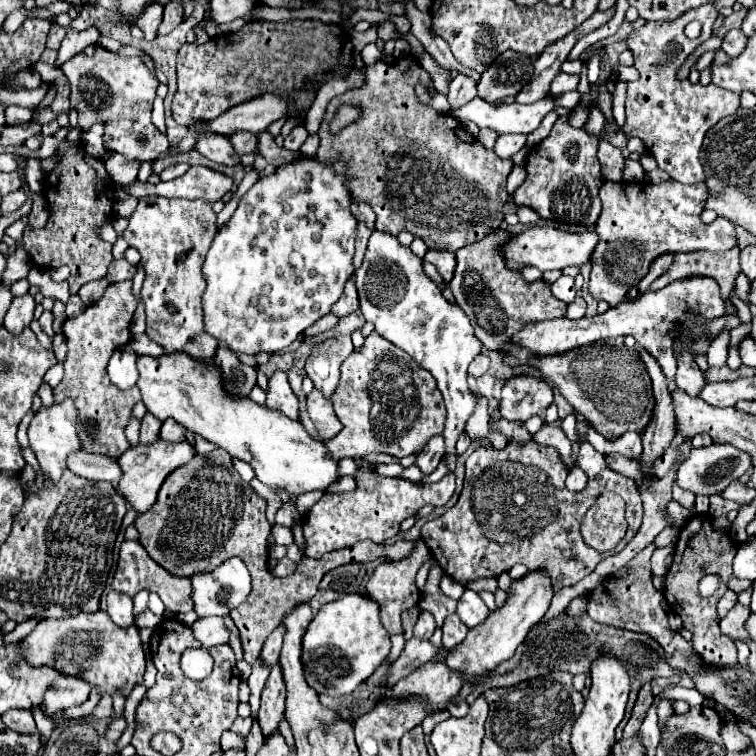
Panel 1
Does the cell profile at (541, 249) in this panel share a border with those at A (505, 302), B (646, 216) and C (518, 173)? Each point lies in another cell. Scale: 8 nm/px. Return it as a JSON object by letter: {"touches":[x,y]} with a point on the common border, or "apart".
{"A":{"touches":[503,260]},"B":{"touches":[594,246]},"C":"apart"}

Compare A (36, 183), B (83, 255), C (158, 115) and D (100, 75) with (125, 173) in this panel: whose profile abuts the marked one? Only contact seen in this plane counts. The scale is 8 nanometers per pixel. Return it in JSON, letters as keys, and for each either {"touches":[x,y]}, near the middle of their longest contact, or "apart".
{"A":"apart","B":{"touches":[107,172]},"C":"apart","D":{"touches":[125,157]}}

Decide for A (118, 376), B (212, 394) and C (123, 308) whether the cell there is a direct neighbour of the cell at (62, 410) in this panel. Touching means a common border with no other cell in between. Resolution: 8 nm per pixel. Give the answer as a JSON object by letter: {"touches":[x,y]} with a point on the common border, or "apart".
{"A":"apart","B":"apart","C":{"touches":[76,417]}}

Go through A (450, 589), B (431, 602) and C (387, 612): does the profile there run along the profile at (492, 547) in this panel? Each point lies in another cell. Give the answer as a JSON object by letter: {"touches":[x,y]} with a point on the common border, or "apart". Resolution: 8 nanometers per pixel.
{"A":{"touches":[454,580]},"B":{"touches":[439,567]},"C":{"touches":[426,546]}}

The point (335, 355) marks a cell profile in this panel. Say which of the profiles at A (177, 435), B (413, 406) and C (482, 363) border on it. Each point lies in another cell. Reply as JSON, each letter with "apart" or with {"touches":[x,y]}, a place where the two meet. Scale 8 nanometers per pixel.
{"A":"apart","B":{"touches":[339,376]},"C":"apart"}

